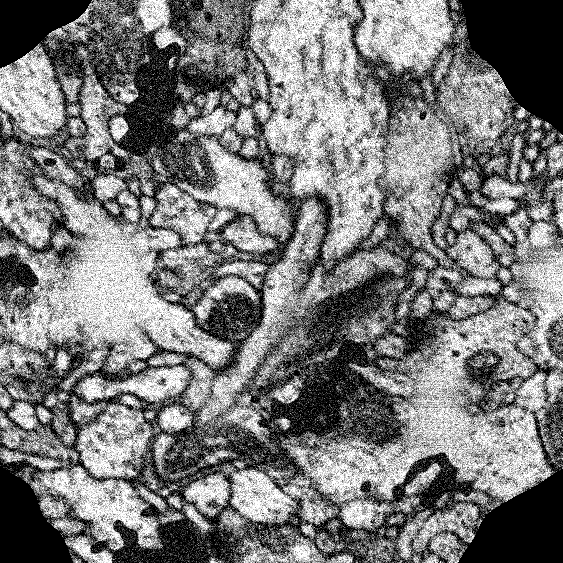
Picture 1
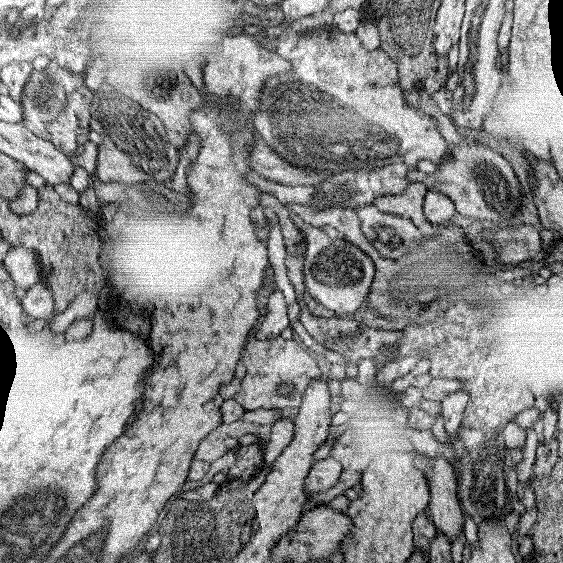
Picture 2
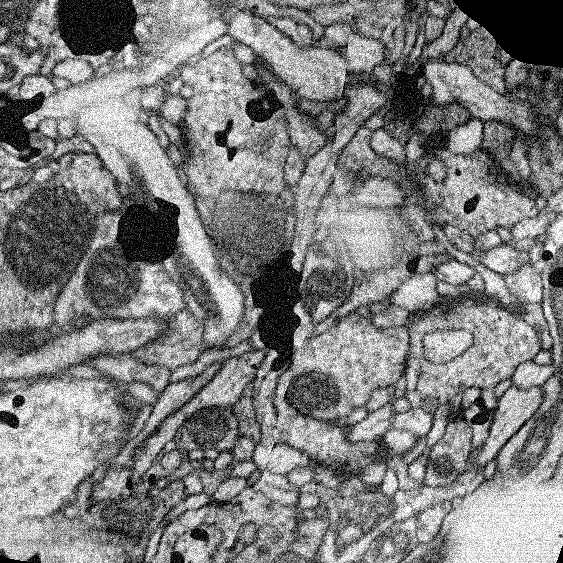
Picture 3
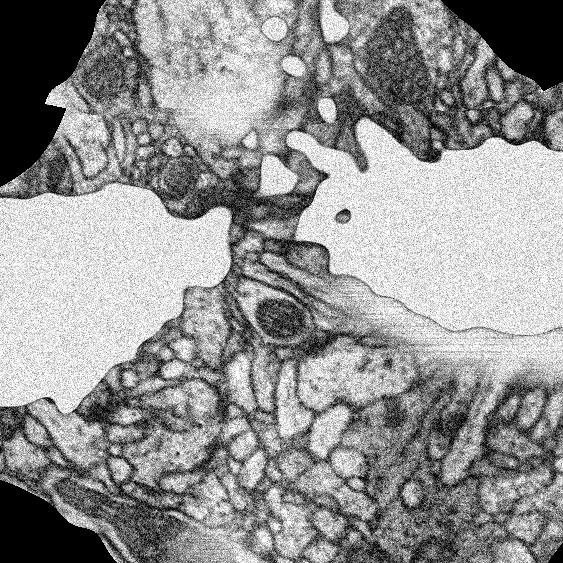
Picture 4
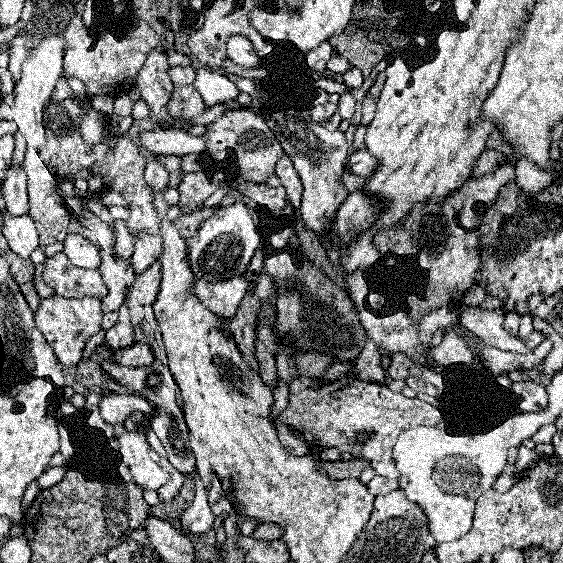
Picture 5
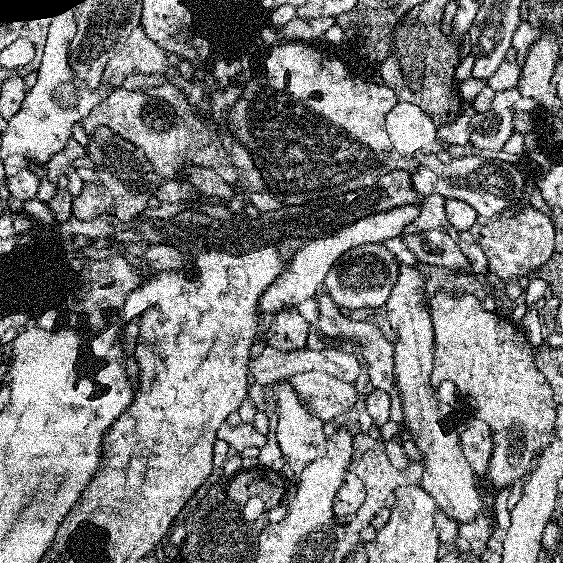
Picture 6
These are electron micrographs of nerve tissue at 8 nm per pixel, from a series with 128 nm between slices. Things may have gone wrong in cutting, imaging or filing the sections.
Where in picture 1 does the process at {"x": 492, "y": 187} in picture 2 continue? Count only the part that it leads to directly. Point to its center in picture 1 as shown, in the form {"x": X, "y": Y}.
{"x": 241, "y": 433}

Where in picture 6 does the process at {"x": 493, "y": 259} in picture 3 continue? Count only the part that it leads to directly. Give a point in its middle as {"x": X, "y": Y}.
{"x": 306, "y": 272}

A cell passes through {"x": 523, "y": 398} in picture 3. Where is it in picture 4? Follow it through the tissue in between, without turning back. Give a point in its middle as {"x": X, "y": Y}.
{"x": 79, "y": 439}

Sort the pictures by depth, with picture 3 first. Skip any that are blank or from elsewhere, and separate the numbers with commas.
3, 4, 5, 1, 6, 2

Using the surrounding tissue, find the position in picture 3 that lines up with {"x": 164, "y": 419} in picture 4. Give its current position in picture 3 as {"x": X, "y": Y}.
{"x": 467, "y": 359}

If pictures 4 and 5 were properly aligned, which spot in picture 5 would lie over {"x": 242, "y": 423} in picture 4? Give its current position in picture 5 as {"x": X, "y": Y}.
{"x": 134, "y": 320}

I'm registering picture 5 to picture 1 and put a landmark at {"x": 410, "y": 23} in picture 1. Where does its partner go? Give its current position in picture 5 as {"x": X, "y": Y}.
{"x": 517, "y": 144}

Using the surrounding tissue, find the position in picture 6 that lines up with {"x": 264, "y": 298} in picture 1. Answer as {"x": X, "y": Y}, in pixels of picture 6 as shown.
{"x": 323, "y": 273}

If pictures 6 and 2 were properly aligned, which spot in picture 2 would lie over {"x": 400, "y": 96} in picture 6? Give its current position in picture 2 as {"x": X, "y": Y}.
{"x": 405, "y": 72}

